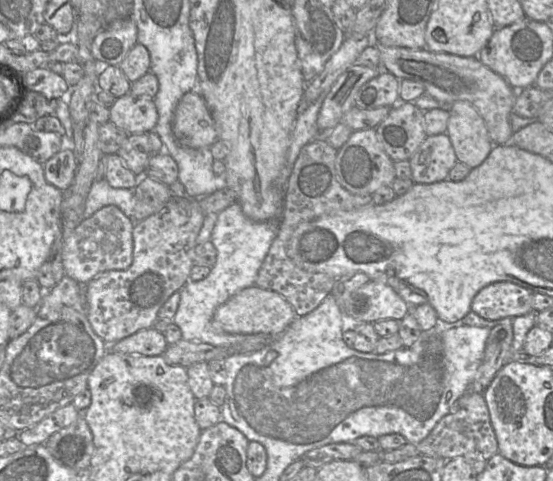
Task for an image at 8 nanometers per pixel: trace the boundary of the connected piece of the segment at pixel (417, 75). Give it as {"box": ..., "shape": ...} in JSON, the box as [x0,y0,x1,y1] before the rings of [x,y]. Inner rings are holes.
{"box":[375,44,516,145],"shape":[[[375,44],[380,53],[381,68],[397,79],[419,82],[429,95],[441,106],[450,106],[457,101],[469,102],[483,118],[489,137],[494,145],[504,145],[513,135],[509,123],[516,92],[503,77],[484,65],[477,57],[464,57],[444,52],[432,52],[426,47],[411,49]]]}

